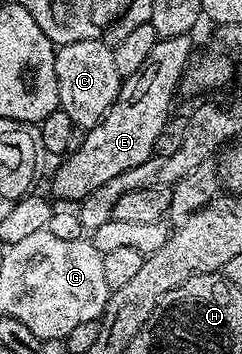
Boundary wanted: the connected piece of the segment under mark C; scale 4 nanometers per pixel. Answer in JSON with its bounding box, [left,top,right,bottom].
[55,38,123,129]

